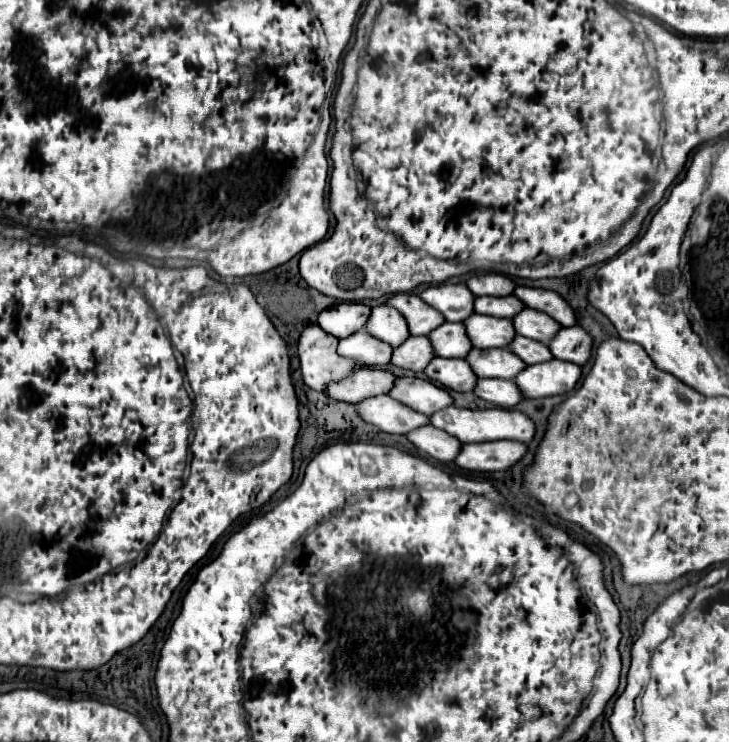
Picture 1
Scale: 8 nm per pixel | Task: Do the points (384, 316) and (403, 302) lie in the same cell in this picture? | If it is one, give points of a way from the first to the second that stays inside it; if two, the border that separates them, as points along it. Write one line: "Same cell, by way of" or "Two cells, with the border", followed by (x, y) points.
Two cells, with the border (385, 304), (389, 307), (397, 309), (397, 311), (399, 311), (399, 313), (403, 315), (405, 321), (407, 322), (407, 327), (410, 336)

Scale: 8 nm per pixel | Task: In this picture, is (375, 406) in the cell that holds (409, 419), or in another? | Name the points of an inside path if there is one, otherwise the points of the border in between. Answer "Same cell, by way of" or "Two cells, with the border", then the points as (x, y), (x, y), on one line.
Same cell, by way of (391, 411)

